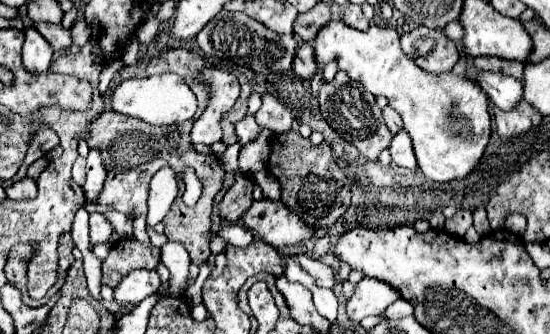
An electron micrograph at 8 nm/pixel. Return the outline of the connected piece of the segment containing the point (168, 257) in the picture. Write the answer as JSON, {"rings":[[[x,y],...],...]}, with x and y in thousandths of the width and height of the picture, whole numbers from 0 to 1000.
{"rings":[[[304,722],[293,740],[293,781],[300,787],[300,799],[311,817],[307,865],[300,877],[333,877],[336,847],[344,835],[344,793],[347,793],[340,746],[333,734],[325,734],[325,728]]]}

